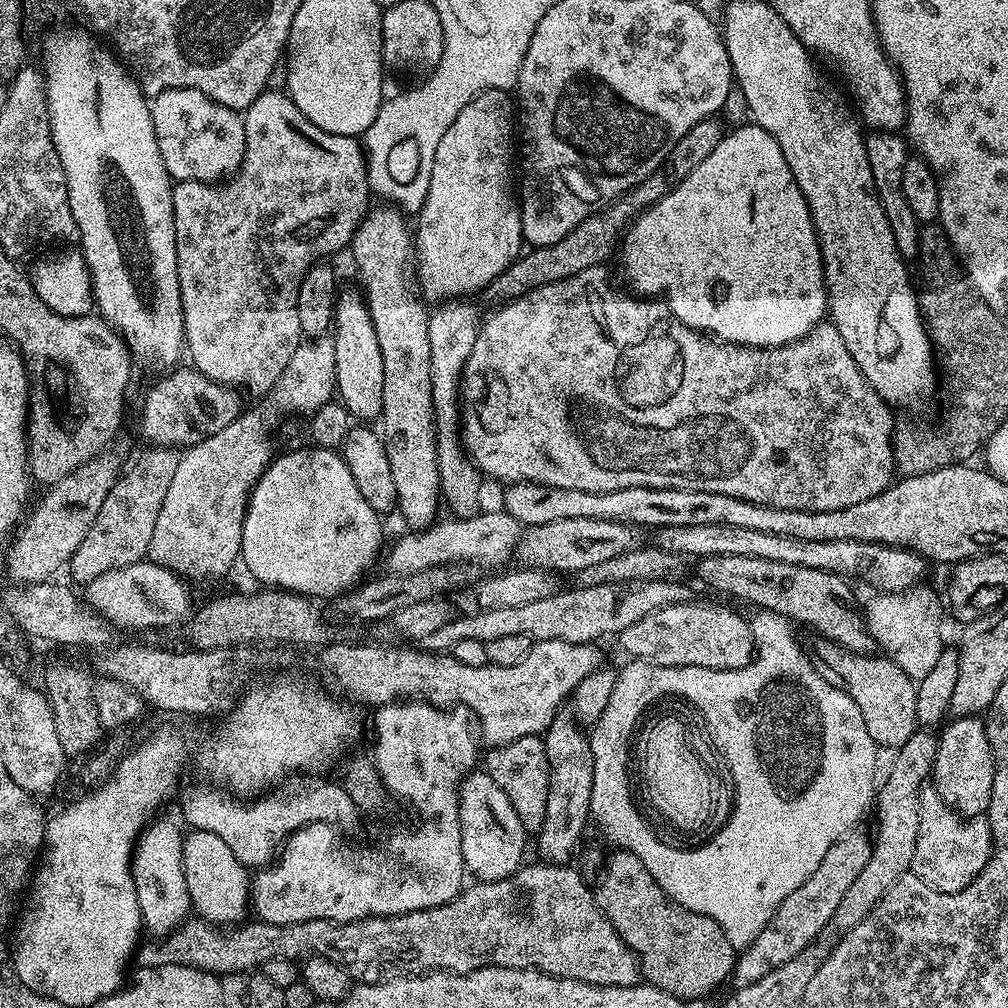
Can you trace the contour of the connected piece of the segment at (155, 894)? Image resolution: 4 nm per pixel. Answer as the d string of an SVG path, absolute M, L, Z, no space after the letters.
M164 816L141 831L132 853L132 881L138 894L140 919L149 933L164 935L189 919L193 911L190 894L186 890L186 874L182 870L184 836L180 828Z

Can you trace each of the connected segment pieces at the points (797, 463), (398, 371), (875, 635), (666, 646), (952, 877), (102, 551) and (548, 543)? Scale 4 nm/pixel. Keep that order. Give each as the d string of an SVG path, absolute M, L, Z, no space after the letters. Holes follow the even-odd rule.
M604 266L587 268L576 276L532 288L525 296L493 307L485 320L483 317L474 348L460 376L460 422L464 451L485 477L587 492L609 492L626 486L710 490L755 504L811 512L842 510L866 502L866 498L874 498L893 483L896 472L892 453L893 409L876 393L874 386L870 386L862 370L858 370L858 362L854 362L850 350L846 350L846 342L842 342L842 334L838 334L831 322L816 324L802 339L777 348L726 344L686 326L663 299L637 298L632 294L619 296L608 281L606 269Z
M373 207L365 212L352 235L350 253L360 275L359 287L370 310L374 334L378 336L378 350L382 352L382 410L378 428L386 446L386 458L390 460L398 512L404 515L409 529L423 530L437 519L436 500L441 495L430 382L430 312L414 279L413 229L404 221L406 216L401 209L380 207L384 208Z
M913 586L907 588L905 592L886 592L883 594L876 594L876 597L869 602L868 605L863 605L862 611L864 613L864 622L868 625L868 633L872 636L875 647L879 649L883 655L888 659L893 660L898 666L902 666L902 670L908 675L911 680L919 682L922 678L926 678L926 674L930 674L930 669L938 663L938 658L943 654L946 647L946 641L944 641L944 632L940 629L940 604L942 608L942 596L935 592L932 588L924 588L925 586Z
M671 604L654 610L627 630L619 633L618 640L624 643L629 657L645 660L647 664L681 668L709 668L710 670L734 670L744 668L752 661L754 641L747 619L743 620L728 608L716 604Z
M925 786L920 790L918 810L918 838L914 846L911 871L922 882L926 882L937 893L957 892L974 878L988 864L992 856L992 831L985 817L960 816L938 794L938 790Z
M148 446L145 449L145 452L137 454L136 461L129 468L127 465L121 471L102 502L102 510L98 510L98 518L94 518L94 526L90 526L86 538L82 538L82 546L74 550L70 569L80 586L87 586L94 578L106 574L106 570L136 564L148 553L158 511L169 489L170 478L174 478L174 470L178 470L181 453L163 446Z
M558 518L558 522L525 527L516 543L515 559L525 568L546 568L555 573L578 574L598 562L610 562L618 554L637 547L637 529L630 524L598 518ZM520 559L520 560L519 560Z

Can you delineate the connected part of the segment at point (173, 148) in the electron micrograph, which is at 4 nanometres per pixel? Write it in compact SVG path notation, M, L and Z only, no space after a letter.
M167 88L151 97L152 121L154 134L158 138L158 154L162 154L162 162L173 181L203 180L205 182L220 182L231 177L240 169L244 157L244 118L235 108L222 106L212 100L202 90L193 88Z

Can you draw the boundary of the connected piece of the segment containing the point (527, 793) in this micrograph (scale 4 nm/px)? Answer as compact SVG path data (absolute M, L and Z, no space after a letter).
M523 736L489 747L482 764L488 776L498 782L502 794L510 798L510 806L514 806L514 814L518 814L518 822L522 822L525 833L539 834L542 822L546 822L546 798L550 790L550 770L543 739L540 736Z

